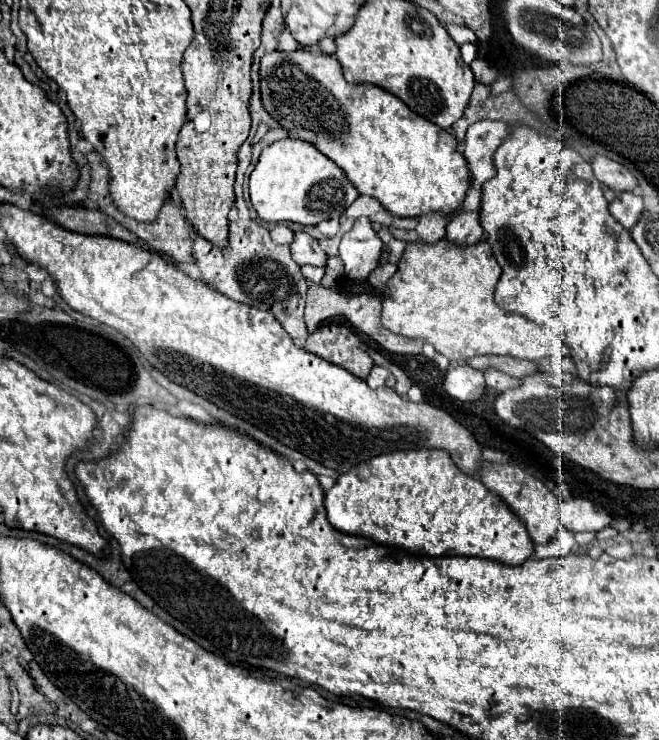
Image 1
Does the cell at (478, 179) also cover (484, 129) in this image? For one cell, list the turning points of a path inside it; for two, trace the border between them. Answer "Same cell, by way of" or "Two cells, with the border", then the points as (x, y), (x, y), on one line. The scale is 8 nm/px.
Same cell, by way of (476, 169), (470, 135)

